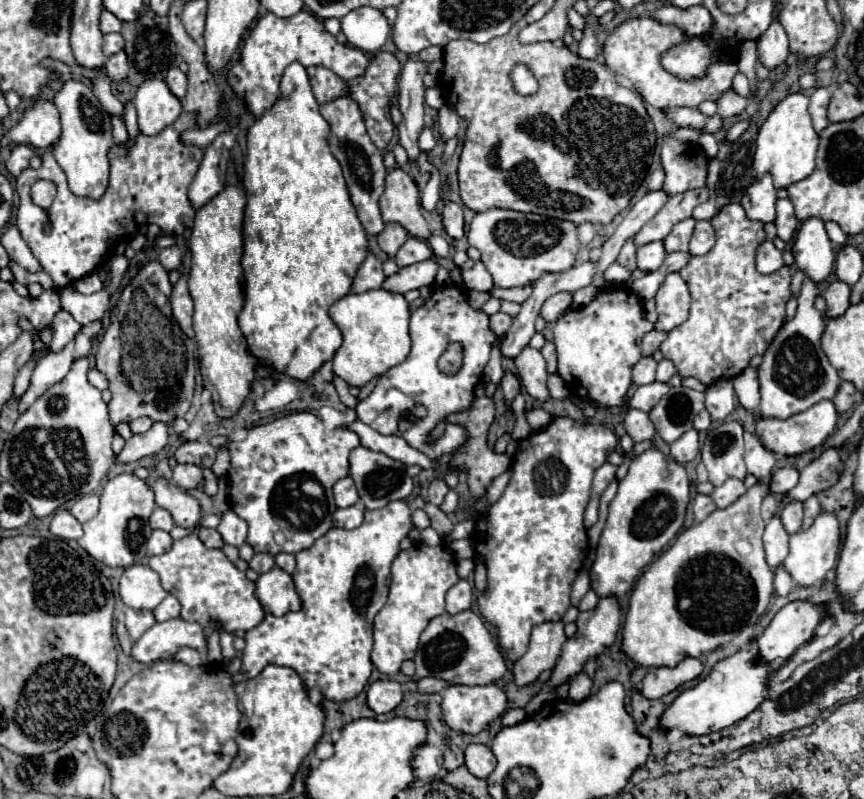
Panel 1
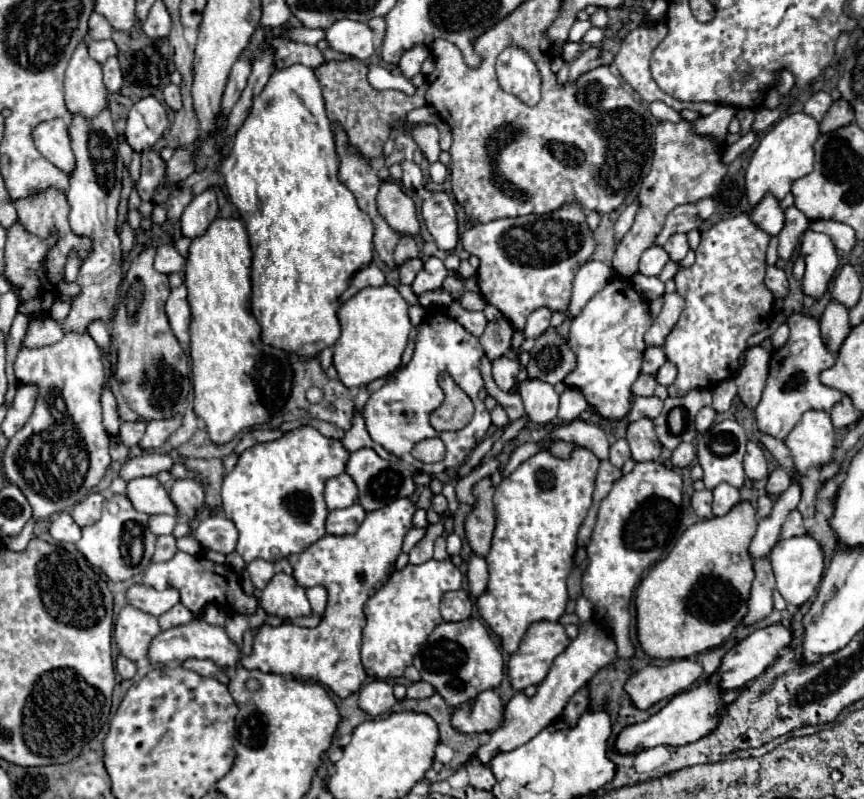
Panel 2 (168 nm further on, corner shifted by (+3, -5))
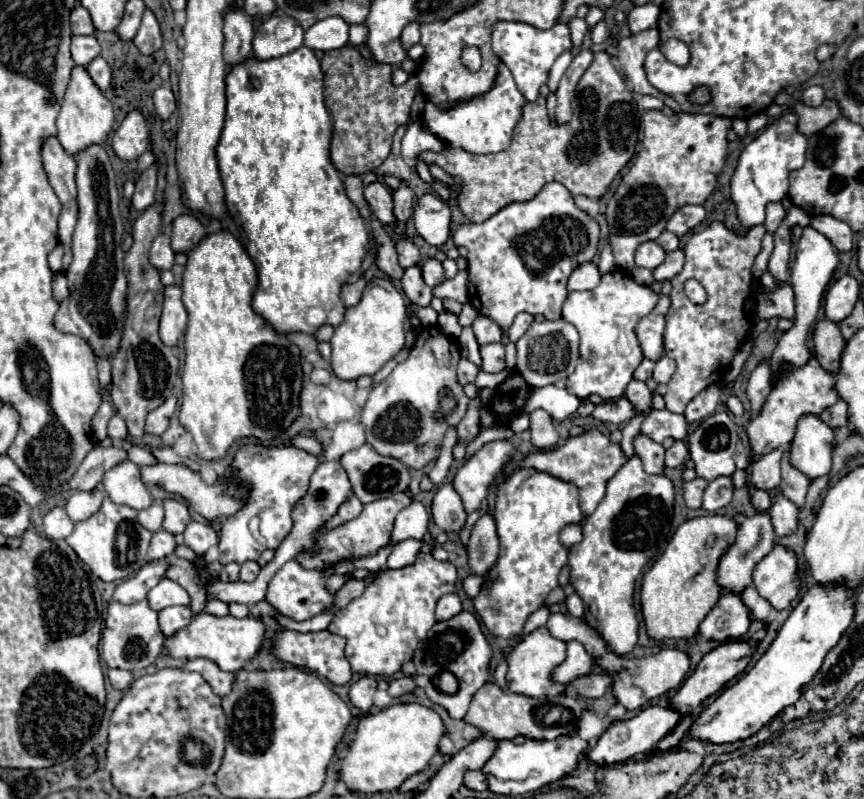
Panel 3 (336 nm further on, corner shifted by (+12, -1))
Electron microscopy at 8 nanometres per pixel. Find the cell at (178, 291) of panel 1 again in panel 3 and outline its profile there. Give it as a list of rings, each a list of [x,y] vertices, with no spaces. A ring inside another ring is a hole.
[[[166,286],[164,290],[164,308],[160,320],[160,338],[168,346],[176,346],[184,336],[188,322],[188,312],[182,304],[182,288]]]

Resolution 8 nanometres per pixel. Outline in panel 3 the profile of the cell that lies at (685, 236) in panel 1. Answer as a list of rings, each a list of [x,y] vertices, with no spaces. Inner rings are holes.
[[[666,230],[656,238],[656,242],[658,242],[666,252],[674,252],[674,250],[678,250],[678,246],[680,246],[678,236],[672,234],[672,232],[666,232]]]

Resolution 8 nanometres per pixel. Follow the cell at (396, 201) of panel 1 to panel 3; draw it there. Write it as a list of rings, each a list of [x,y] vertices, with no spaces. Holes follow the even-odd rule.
[[[372,182],[364,188],[364,198],[368,200],[372,212],[382,224],[396,222],[394,216],[394,202],[392,202],[392,190],[382,182]]]

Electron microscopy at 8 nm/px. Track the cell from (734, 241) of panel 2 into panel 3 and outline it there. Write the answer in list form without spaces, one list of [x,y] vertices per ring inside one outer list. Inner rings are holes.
[[[712,222],[706,230],[692,234],[686,242],[684,268],[670,280],[672,306],[666,316],[664,330],[664,354],[676,360],[676,372],[670,378],[668,392],[664,396],[670,412],[682,414],[694,396],[722,380],[732,356],[748,340],[754,326],[754,286],[750,270],[756,254],[760,252],[764,234],[766,228],[762,224],[744,234],[736,234],[722,222]],[[690,278],[704,286],[708,294],[704,304],[692,304],[684,294],[684,282]]]

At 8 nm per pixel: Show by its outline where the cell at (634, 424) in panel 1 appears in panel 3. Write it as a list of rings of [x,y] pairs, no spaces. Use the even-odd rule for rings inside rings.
[[[638,434],[634,438],[634,452],[642,460],[644,470],[648,474],[660,474],[664,470],[664,448],[662,444],[654,442],[652,438]]]

